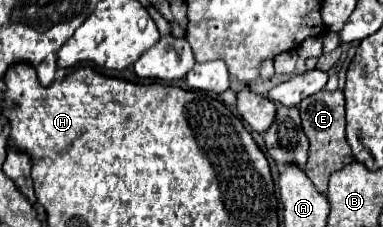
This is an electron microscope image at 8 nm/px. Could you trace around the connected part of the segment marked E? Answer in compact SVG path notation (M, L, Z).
M323 89L323 91L307 97L299 105L299 111L301 111L301 121L303 121L303 131L309 139L309 159L303 167L303 171L313 181L317 191L325 193L329 175L333 171L341 169L343 165L355 161L351 147L345 145L345 97L343 97L343 91L341 89L335 89L335 91Z

